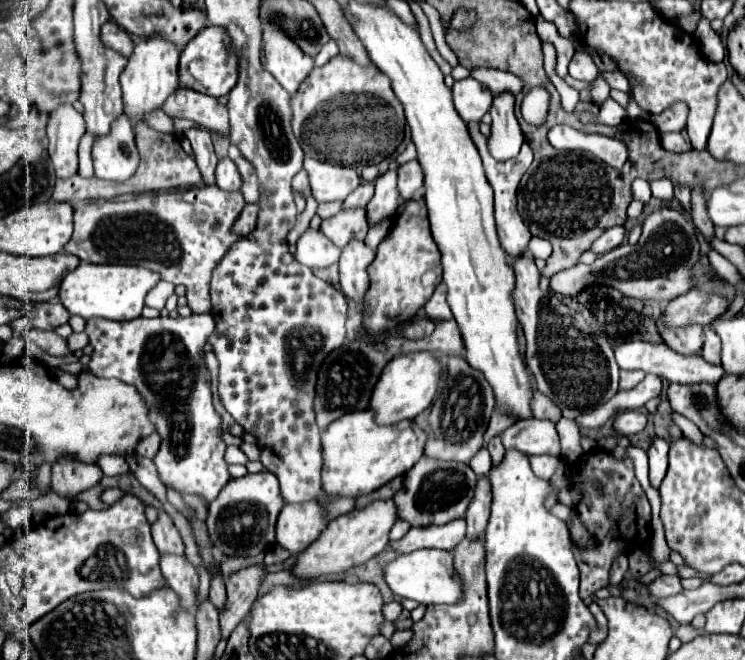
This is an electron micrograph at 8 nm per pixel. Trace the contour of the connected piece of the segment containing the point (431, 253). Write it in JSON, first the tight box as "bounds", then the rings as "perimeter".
{"bounds":[364,200,442,336],"perimeter":[[[408,200],[398,218],[394,218],[390,234],[376,250],[376,258],[368,268],[370,290],[364,298],[364,326],[372,336],[386,334],[398,320],[410,320],[428,302],[434,288],[442,282],[440,250],[430,234],[428,212],[424,200]]]}

